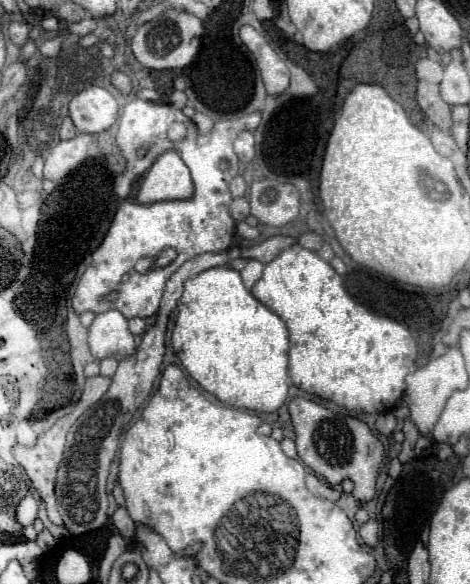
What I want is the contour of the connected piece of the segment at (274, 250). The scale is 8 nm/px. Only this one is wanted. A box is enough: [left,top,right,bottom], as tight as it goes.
[242,235,294,263]

